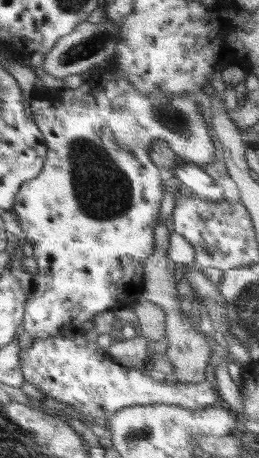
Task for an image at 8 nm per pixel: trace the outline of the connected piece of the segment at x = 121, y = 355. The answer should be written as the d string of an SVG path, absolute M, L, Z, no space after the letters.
M136 336L134 339L114 342L106 351L114 361L123 366L145 371L145 358L150 342L149 337Z

